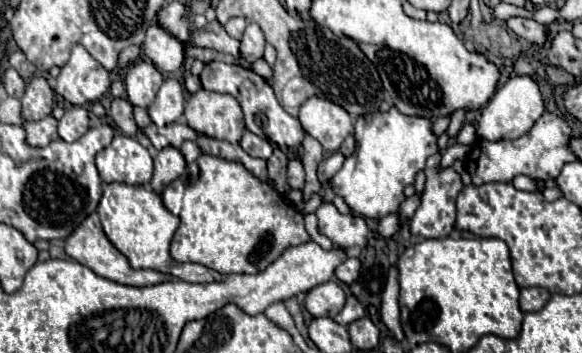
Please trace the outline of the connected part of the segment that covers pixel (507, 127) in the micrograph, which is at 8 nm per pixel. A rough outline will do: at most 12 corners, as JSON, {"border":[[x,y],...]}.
{"border":[[515,76],[485,104],[483,140],[527,134],[545,112],[539,86]]}

